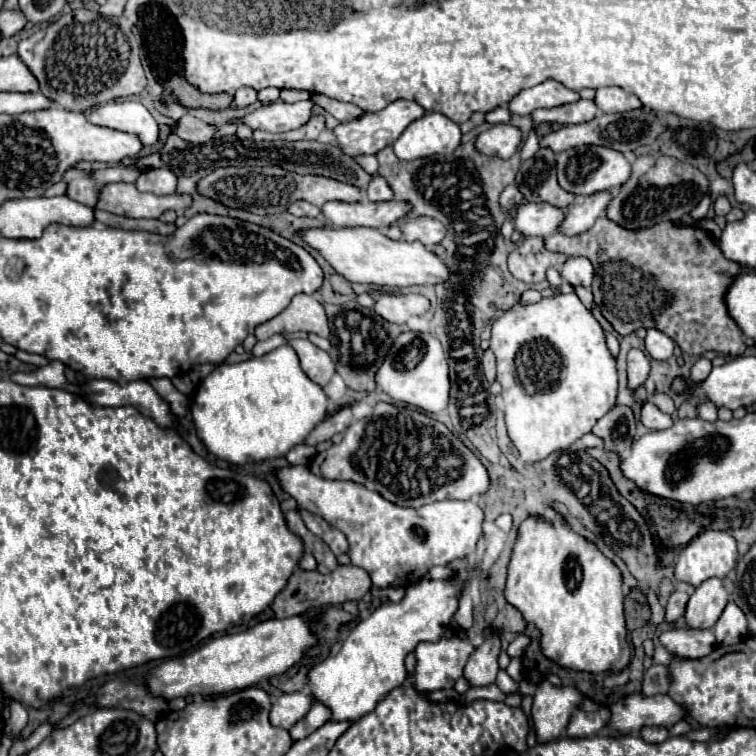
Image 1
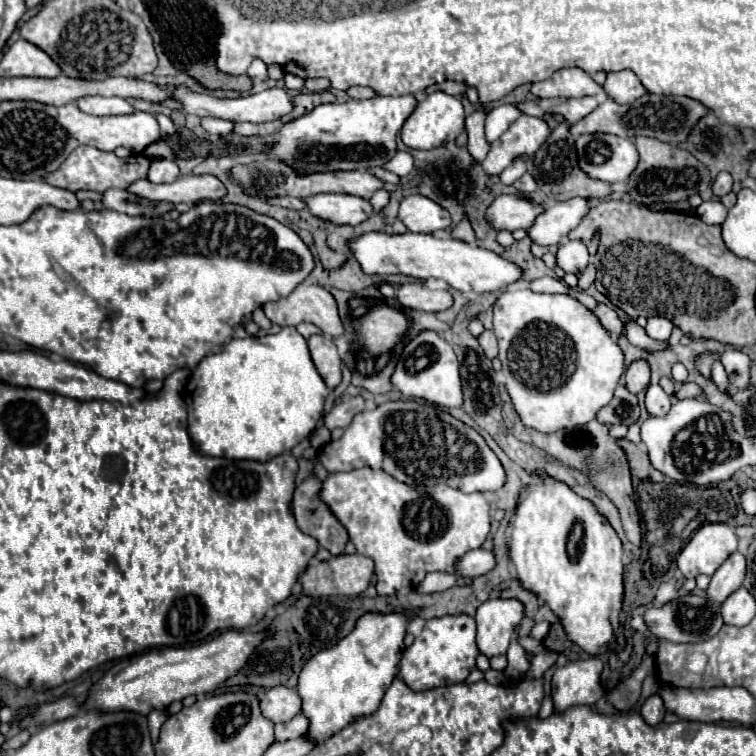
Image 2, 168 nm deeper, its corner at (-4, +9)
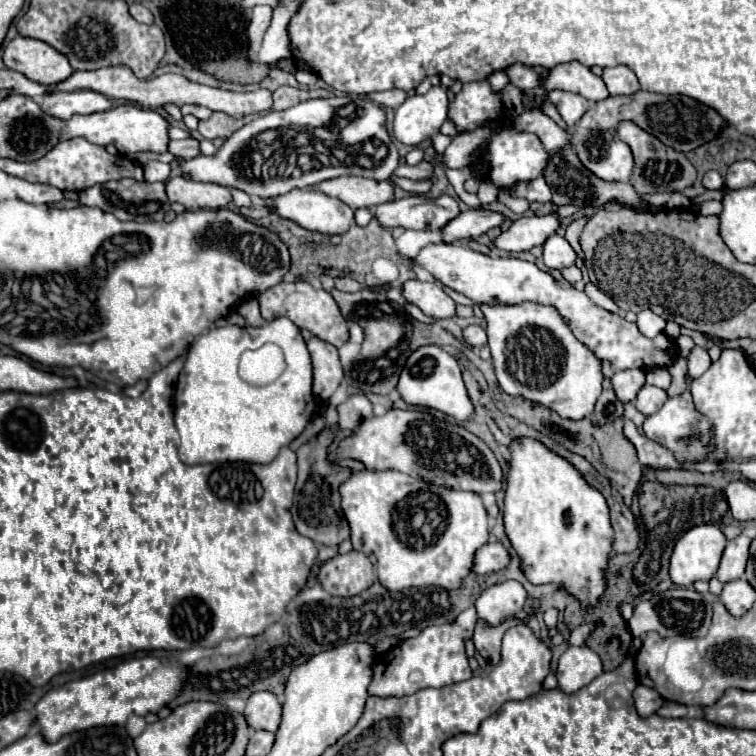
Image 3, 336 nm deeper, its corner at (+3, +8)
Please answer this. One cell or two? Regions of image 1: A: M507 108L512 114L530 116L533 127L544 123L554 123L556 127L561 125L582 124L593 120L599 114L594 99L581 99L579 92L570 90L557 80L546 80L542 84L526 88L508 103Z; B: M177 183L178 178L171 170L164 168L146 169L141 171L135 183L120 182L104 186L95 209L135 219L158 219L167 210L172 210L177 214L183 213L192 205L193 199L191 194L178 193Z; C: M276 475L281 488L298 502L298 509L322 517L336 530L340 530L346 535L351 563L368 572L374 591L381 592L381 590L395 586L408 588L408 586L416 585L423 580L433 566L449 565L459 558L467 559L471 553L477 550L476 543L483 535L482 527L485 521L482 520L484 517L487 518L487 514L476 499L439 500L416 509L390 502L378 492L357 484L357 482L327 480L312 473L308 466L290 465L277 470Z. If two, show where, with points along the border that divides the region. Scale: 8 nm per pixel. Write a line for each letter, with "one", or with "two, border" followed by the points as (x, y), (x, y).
A: two, border (581, 99), (553, 107), (538, 108), (530, 116)
B: two, border (135, 183), (134, 185), (140, 191), (150, 191), (157, 194), (168, 194), (177, 191)
C: one

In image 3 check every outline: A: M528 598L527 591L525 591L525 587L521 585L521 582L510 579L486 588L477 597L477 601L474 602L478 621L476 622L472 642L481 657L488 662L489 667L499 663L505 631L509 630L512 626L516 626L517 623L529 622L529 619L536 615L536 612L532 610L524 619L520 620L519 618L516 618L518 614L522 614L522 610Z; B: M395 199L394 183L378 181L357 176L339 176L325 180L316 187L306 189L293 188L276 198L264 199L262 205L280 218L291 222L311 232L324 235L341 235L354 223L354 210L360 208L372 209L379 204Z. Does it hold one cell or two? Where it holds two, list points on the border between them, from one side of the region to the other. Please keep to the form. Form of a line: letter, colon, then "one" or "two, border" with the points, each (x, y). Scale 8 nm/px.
A: two, border (515, 617), (508, 615), (495, 625), (489, 624), (480, 617), (478, 618)
B: two, border (314, 188), (338, 197), (353, 210)

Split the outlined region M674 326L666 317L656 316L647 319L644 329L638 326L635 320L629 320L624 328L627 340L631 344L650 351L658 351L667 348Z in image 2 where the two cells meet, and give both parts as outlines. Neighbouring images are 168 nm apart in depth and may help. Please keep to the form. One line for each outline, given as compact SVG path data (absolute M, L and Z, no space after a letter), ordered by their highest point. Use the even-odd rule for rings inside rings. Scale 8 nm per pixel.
M656 316L647 319L645 330L646 334L650 336L651 339L669 342L674 326L675 325L669 321L669 319L666 319L666 317Z
M629 320L624 328L627 334L627 340L638 347L643 347L650 351L658 351L667 348L669 344L667 341L651 339L651 337L646 334L645 328L643 329L643 327L638 326L635 320Z

